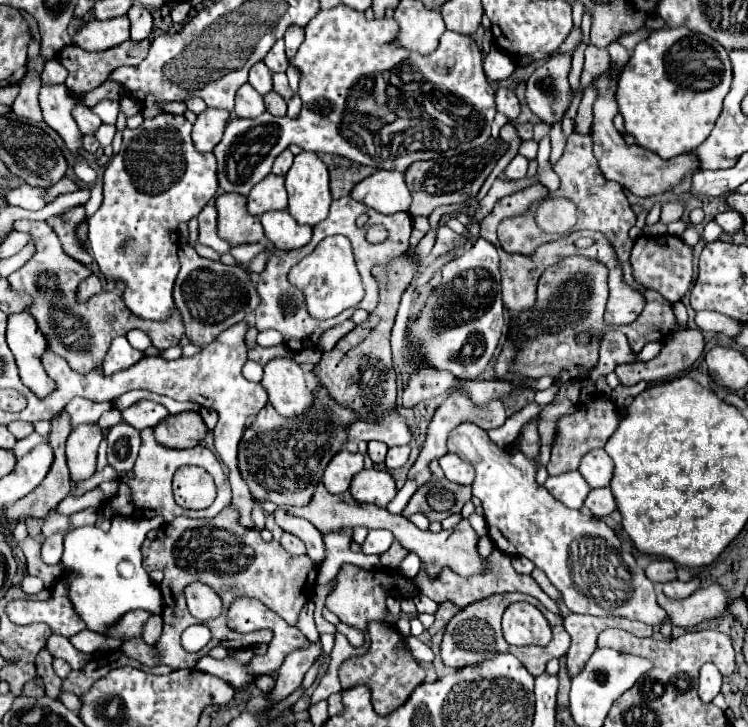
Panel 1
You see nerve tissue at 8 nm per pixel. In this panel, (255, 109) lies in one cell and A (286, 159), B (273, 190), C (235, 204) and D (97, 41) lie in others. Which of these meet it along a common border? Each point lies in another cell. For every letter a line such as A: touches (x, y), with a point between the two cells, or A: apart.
A: apart
B: apart
C: apart
D: apart

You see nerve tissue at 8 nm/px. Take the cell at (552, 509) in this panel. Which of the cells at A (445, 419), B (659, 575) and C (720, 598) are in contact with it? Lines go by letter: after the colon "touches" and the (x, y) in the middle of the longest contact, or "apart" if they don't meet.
A: touches (459, 424)
B: touches (649, 578)
C: touches (659, 604)

